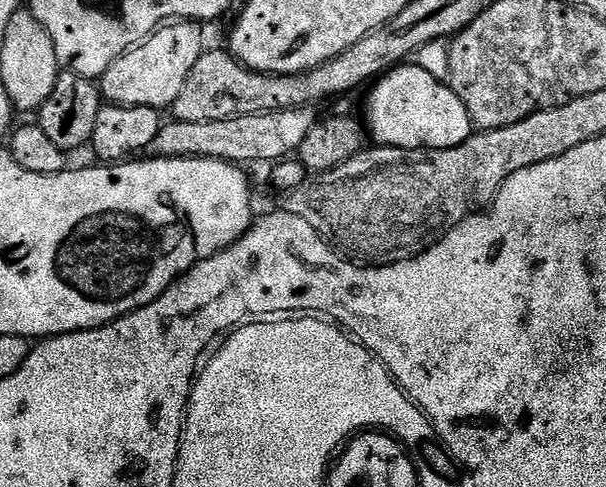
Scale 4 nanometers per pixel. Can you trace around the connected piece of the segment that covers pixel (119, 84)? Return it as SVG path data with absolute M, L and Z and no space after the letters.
M169 21L158 26L142 43L124 51L99 76L102 100L115 107L172 108L191 69L195 69L195 61L207 50L205 35L197 27L200 26L193 21Z

